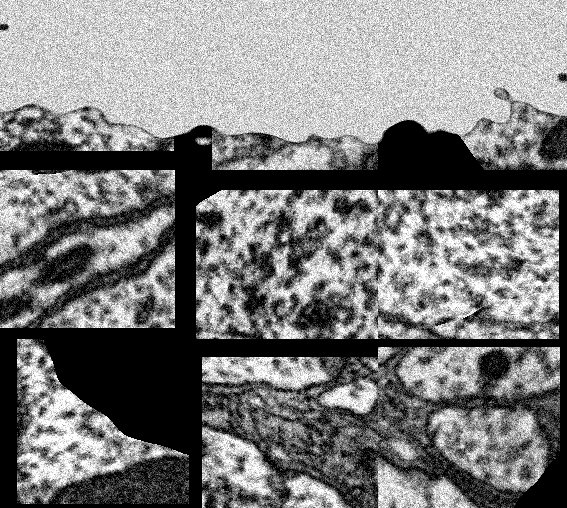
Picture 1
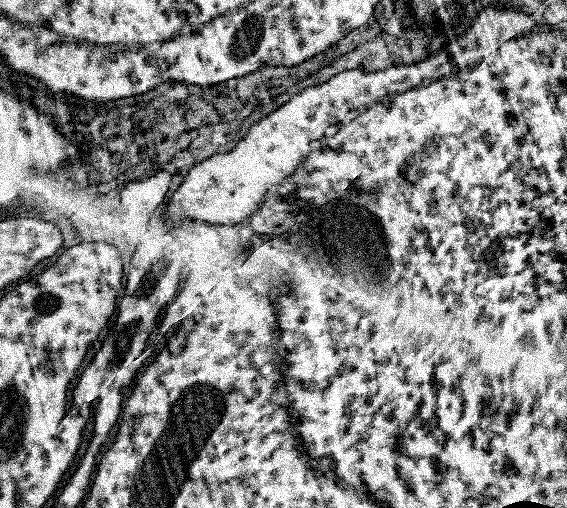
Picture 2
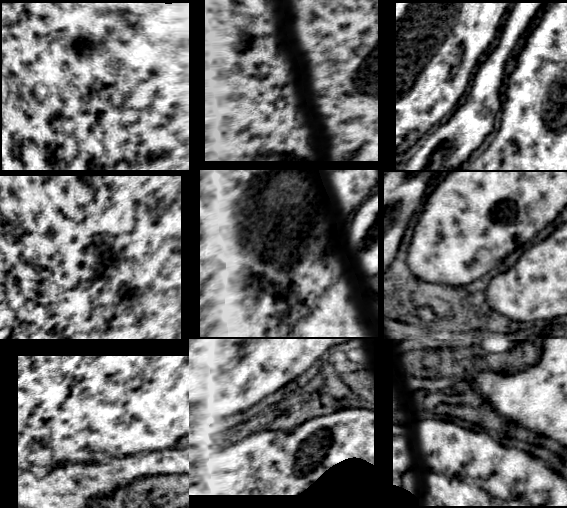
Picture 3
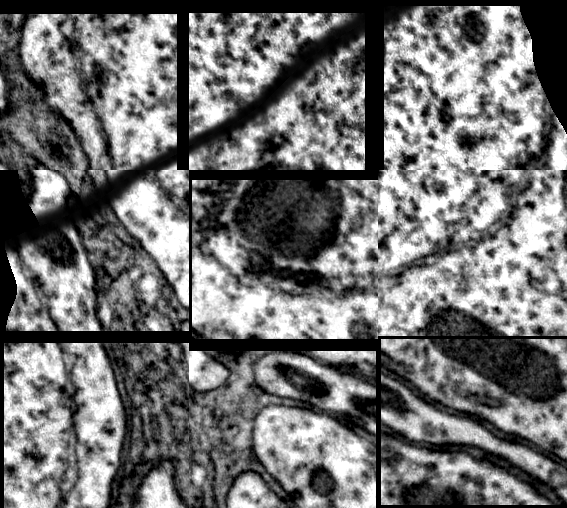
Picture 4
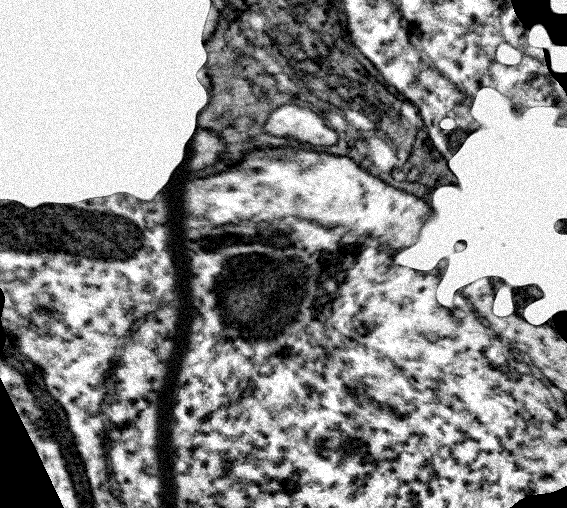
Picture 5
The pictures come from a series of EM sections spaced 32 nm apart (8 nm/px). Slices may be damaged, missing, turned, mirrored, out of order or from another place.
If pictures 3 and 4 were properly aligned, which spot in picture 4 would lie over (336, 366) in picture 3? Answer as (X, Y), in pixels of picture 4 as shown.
(136, 265)

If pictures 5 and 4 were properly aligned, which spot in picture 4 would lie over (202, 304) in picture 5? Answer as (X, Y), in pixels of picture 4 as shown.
(353, 224)

